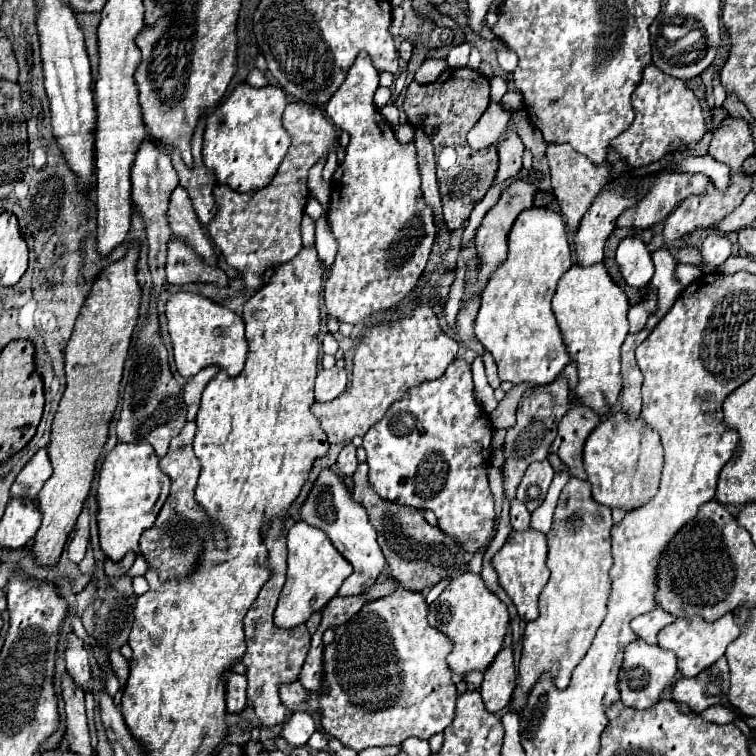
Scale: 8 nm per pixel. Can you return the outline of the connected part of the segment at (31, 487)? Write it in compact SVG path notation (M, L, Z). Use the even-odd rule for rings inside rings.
M42 448L32 456L32 460L18 474L16 482L12 484L12 496L36 500L40 488L50 476L52 476L52 466L50 466L46 448Z

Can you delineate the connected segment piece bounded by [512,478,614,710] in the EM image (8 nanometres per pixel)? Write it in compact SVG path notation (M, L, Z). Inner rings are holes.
M570 478L564 486L554 510L552 530L548 536L548 568L550 580L540 592L540 616L528 622L522 640L520 684L512 696L512 708L520 710L526 696L542 672L550 672L558 688L570 684L572 670L586 654L598 626L606 616L608 594L612 588L610 568L610 510L592 498L592 486L586 480Z

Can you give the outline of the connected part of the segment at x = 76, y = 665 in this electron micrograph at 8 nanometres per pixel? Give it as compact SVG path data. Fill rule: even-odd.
M68 636L68 648L66 648L66 670L86 694L92 692L92 674L90 674L90 662L88 662L88 650L84 648L84 642L76 636Z

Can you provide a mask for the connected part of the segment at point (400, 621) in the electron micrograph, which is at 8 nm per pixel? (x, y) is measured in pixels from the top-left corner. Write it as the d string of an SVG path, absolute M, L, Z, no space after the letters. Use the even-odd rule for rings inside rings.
M400 588L390 596L366 602L362 610L336 628L336 638L324 648L326 692L320 694L322 726L346 748L356 752L370 746L392 746L406 738L424 738L442 732L454 718L456 686L446 664L452 642L428 624L428 604L420 592Z

